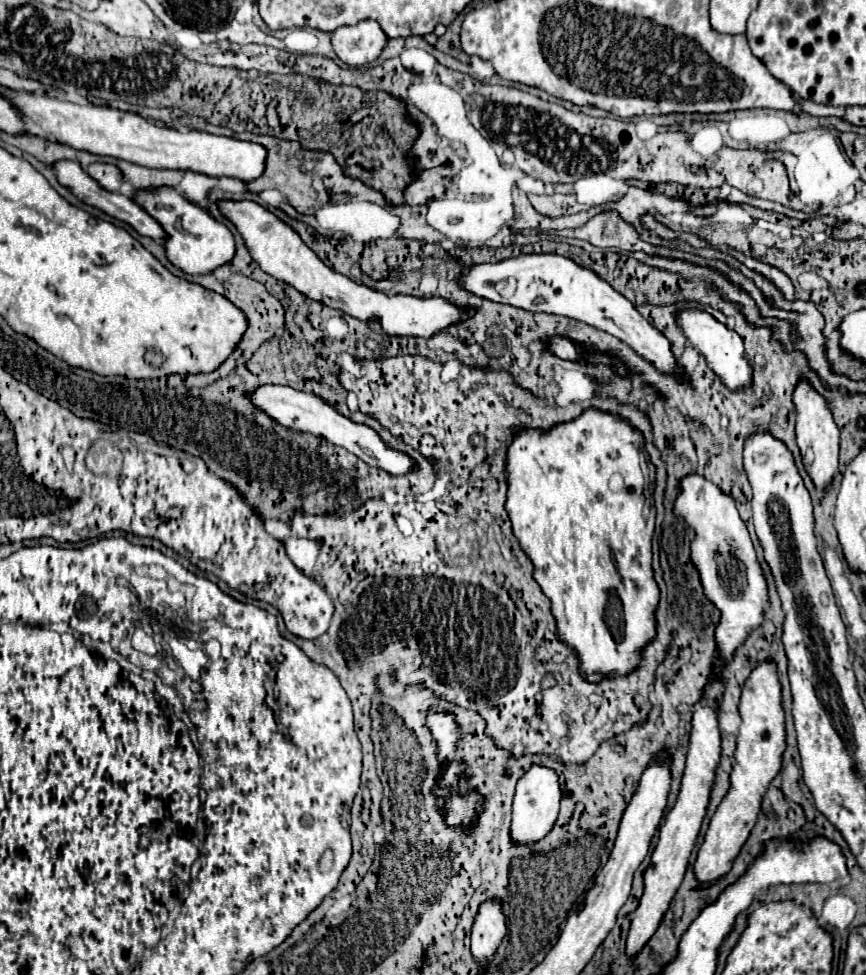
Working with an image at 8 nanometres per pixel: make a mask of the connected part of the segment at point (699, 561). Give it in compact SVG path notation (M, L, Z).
M688 475L680 481L680 495L676 497L674 513L678 517L684 517L692 525L692 529L696 531L696 537L692 539L692 545L690 545L692 561L700 571L704 593L708 593L708 599L722 611L720 625L716 629L716 643L720 645L718 657L720 659L730 657L744 643L748 633L762 623L764 607L768 605L768 585L766 585L766 579L762 575L760 563L756 561L756 551L754 551L752 539L748 535L744 521L738 515L734 499L728 497L726 493L722 493L720 489L716 489L716 485L712 485L710 481L706 481L700 475Z

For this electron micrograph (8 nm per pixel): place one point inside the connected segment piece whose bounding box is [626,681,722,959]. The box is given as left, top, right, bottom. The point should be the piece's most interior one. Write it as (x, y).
(678, 833)

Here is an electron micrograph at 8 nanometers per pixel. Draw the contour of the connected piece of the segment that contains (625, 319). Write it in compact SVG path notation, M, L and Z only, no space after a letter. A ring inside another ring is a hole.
M532 253L532 255L510 257L510 259L504 259L494 265L490 265L490 263L474 265L468 271L464 271L464 277L460 277L460 283L470 293L476 293L490 301L508 303L508 305L522 307L528 311L564 315L564 317L588 323L596 329L602 329L602 331L622 339L626 345L630 345L640 357L644 357L648 363L652 363L660 373L674 375L680 381L686 381L684 367L674 359L670 341L650 321L646 321L624 295L614 291L596 273L592 273L586 267L576 265L568 257ZM538 297L542 299L542 303L534 303Z

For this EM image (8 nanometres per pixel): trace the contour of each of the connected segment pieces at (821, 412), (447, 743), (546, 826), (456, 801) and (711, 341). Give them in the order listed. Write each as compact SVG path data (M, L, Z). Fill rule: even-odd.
M802 379L792 393L794 407L796 407L796 437L798 437L798 447L802 453L802 461L814 481L816 487L826 489L832 483L832 477L838 471L838 441L840 441L840 431L838 425L832 419L832 411L826 403L826 399L806 381Z
M428 715L428 727L432 729L438 747L440 747L440 761L446 761L450 753L456 749L456 739L458 739L458 725L454 723L454 715Z
M534 765L516 785L514 805L512 805L512 823L510 823L510 839L516 845L528 845L534 841L544 839L558 817L558 805L560 805L560 787L558 777L548 767Z
M436 787L434 791L438 795L442 795L442 797L448 797L448 801L446 801L448 813L446 813L444 821L450 827L472 823L474 817L478 815L478 811L480 811L480 803L484 799L478 791L470 791L466 795L456 795L456 797L450 797L450 789L448 787Z
M682 309L674 313L676 325L682 329L682 333L686 335L686 339L706 357L708 367L720 377L720 381L730 389L730 391L744 391L752 385L752 365L746 357L744 351L744 341L742 337L728 329L726 325L718 323L710 313L702 311L702 309Z

